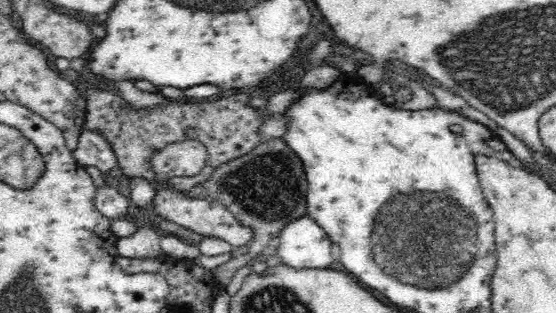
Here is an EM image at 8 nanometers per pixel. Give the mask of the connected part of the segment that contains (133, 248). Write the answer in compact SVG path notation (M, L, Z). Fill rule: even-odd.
M138 227L136 233L116 239L116 249L122 257L158 257L163 255L159 236L150 227Z

